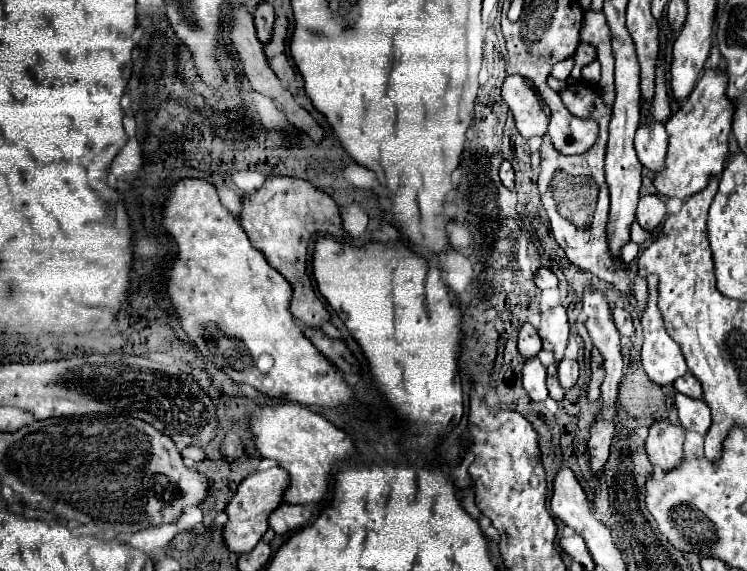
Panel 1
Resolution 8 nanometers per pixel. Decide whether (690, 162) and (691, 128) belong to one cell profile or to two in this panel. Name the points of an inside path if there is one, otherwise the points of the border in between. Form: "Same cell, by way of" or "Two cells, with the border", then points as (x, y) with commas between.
Same cell, by way of (685, 144)

